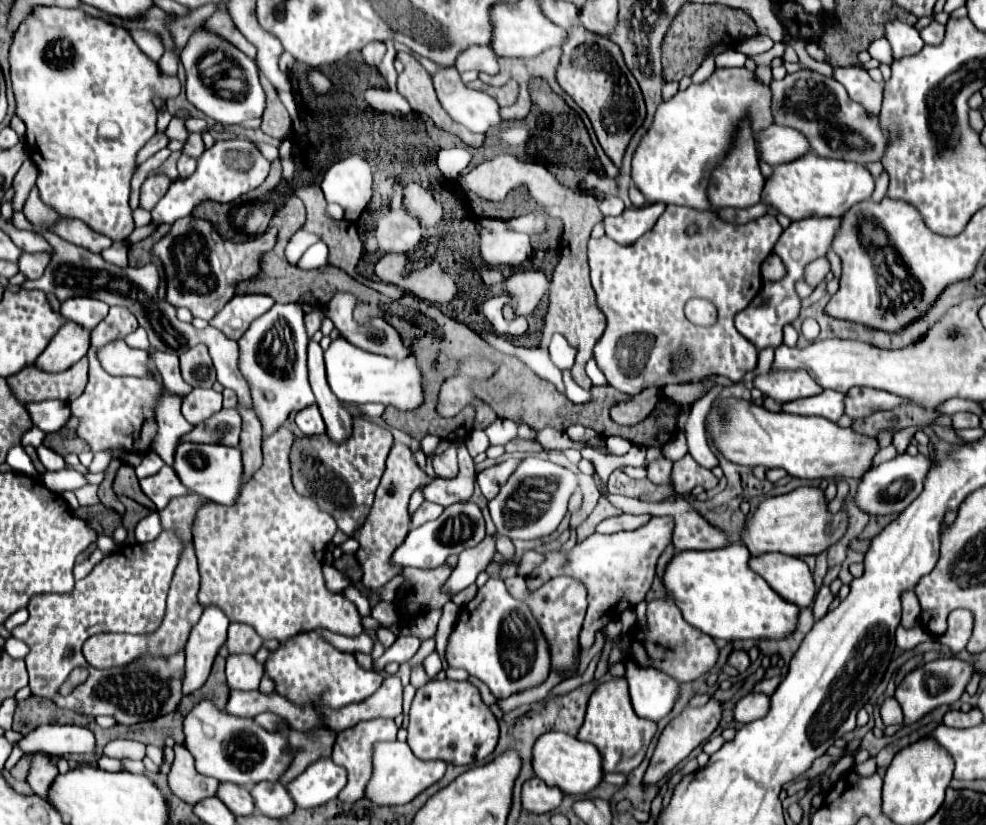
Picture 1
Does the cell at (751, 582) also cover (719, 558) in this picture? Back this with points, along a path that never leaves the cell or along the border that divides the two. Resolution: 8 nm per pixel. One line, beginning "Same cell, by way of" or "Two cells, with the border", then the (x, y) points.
Same cell, by way of (729, 580)

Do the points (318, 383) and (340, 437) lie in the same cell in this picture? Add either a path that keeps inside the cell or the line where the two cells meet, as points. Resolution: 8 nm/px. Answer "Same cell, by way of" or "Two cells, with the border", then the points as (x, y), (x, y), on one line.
Same cell, by way of (326, 410)

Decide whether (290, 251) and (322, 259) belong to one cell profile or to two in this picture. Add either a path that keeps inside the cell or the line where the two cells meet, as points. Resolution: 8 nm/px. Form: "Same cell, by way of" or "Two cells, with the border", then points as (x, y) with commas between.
Two cells, with the border (297, 264), (298, 261), (300, 261), (300, 257), (302, 257), (302, 255), (304, 255), (304, 253), (314, 243), (319, 243), (321, 240)

